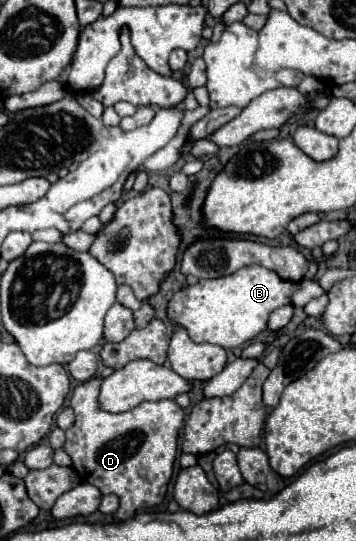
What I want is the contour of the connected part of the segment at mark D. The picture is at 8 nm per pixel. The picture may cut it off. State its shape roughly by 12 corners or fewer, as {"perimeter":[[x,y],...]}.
{"perimeter":[[103,378],[77,384],[65,452],[121,500],[163,502],[185,412],[175,400],[111,414]]}

